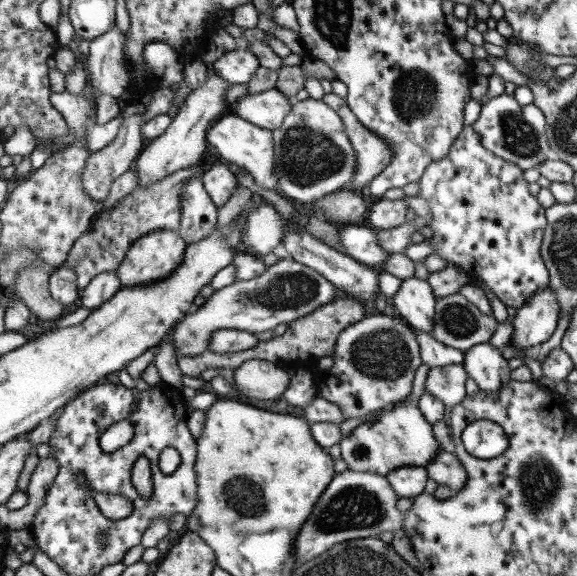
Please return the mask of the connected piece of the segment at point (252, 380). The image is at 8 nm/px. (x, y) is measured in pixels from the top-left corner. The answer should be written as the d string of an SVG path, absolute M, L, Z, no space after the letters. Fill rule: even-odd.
M251 359L234 370L236 390L247 397L275 400L282 397L292 382L283 366L268 360Z

